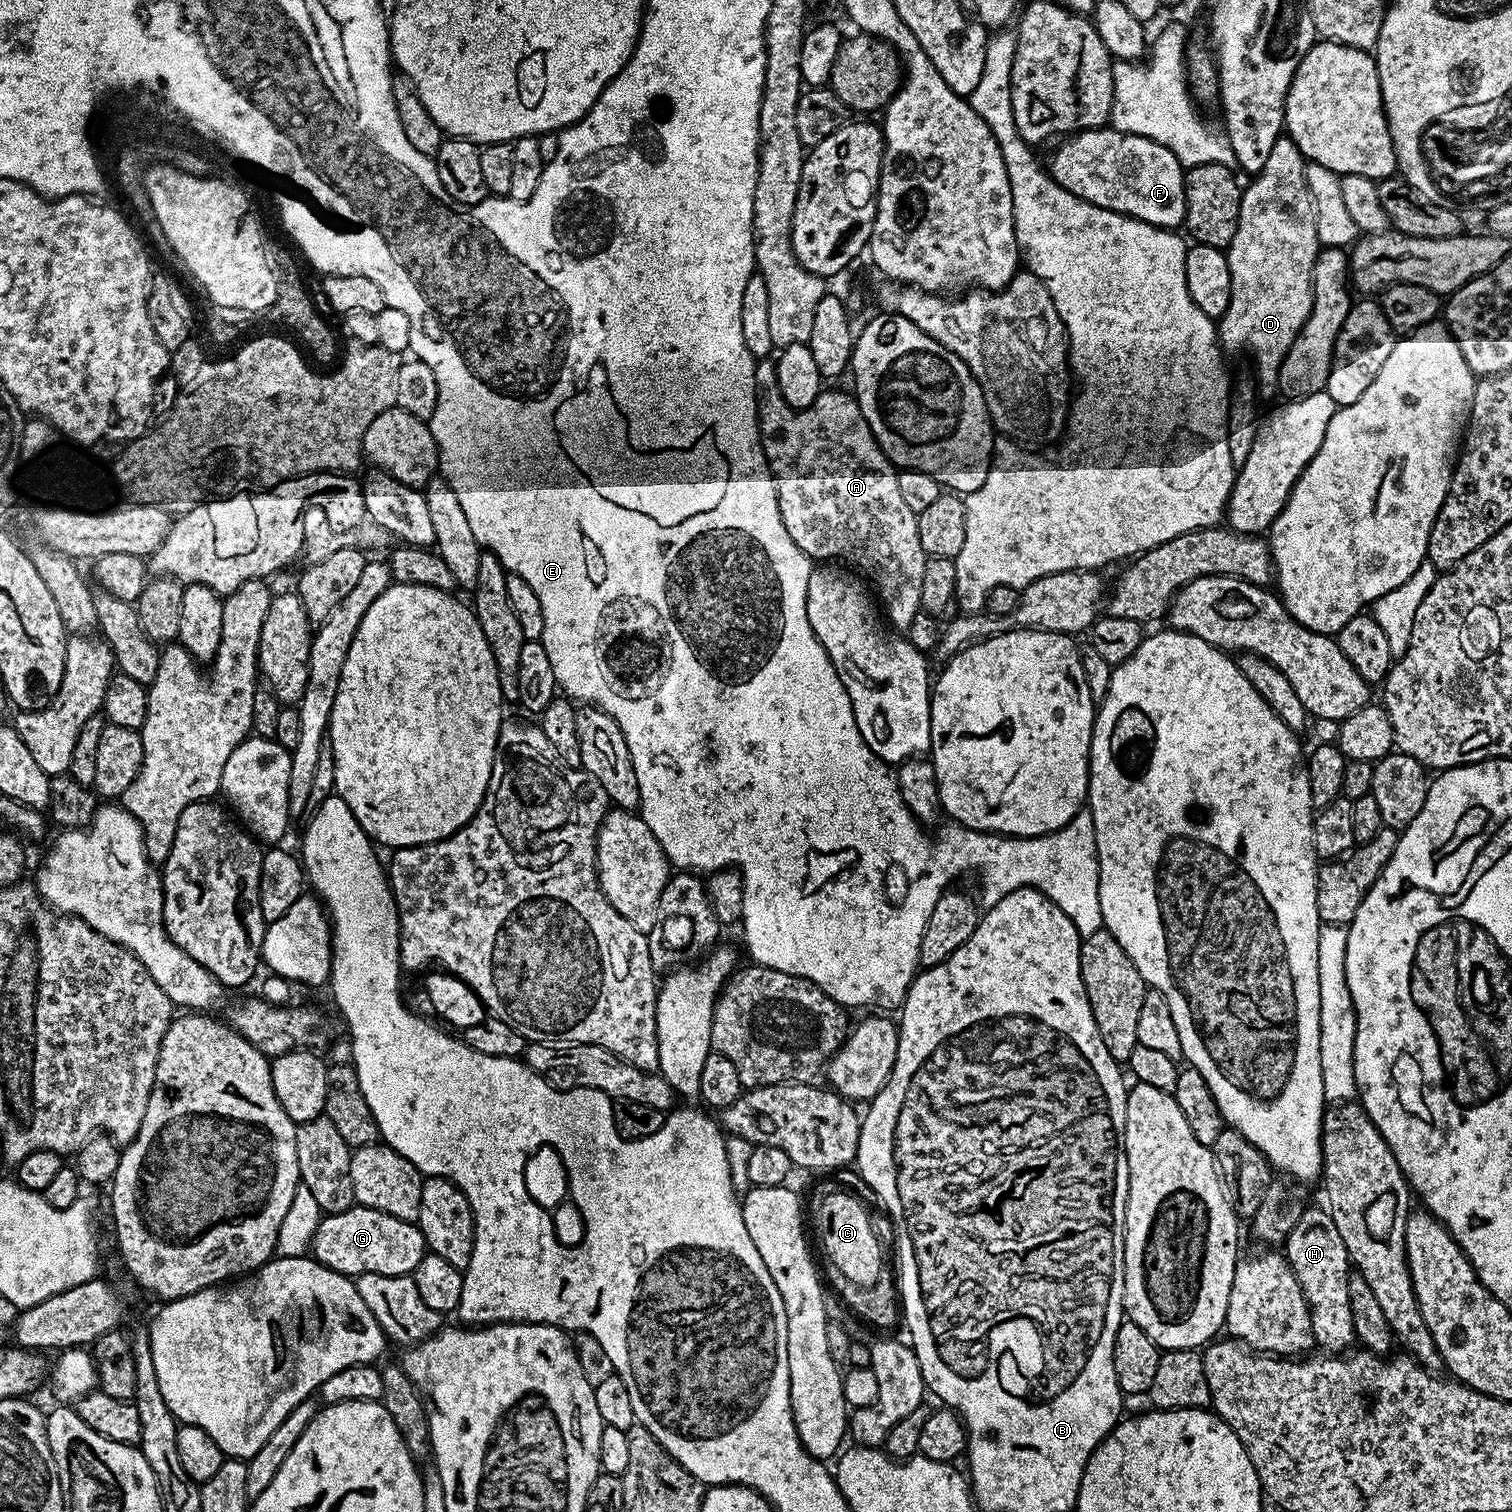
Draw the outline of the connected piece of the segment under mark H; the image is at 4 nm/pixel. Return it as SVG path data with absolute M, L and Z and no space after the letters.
M1305 1207L1302 1218L1294 1222L1290 1234L1284 1238L1282 1255L1298 1286L1302 1286L1302 1294L1310 1310L1315 1347L1328 1354L1347 1353L1356 1344L1348 1290L1350 1261L1346 1254L1346 1242L1342 1242L1338 1226L1334 1226L1334 1218L1323 1207Z

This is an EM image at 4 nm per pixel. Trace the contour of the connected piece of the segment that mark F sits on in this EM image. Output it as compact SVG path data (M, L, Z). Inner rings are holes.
M1105 126L1102 128L1085 128L1082 132L1069 135L1067 138L1061 139L1060 144L1056 148L1056 153L1052 156L1052 161L1046 164L1047 171L1050 173L1052 179L1058 182L1058 186L1062 186L1065 192L1074 194L1078 198L1082 198L1086 202L1090 202L1094 206L1102 206L1106 210L1114 210L1123 216L1133 216L1147 224L1153 224L1156 228L1167 228L1169 230L1176 230L1183 225L1184 215L1186 214L1186 190L1184 189L1184 165L1178 162L1178 158L1170 150L1166 150L1166 146L1162 146L1158 142L1154 142L1145 136L1138 134L1130 134L1129 132L1120 132L1117 128Z

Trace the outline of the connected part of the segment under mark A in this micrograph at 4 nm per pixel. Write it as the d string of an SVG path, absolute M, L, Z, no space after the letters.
M764 358L756 365L756 418L760 421L760 445L764 447L764 457L768 459L768 468L772 471L772 479L776 482L778 510L782 514L786 534L790 534L790 538L794 538L794 546L798 546L798 550L805 552L809 560L813 562L839 562L841 565L855 570L865 581L871 582L873 585L876 583L877 588L874 588L874 592L886 613L887 623L893 629L907 630L914 614L920 612L922 570L926 559L922 550L922 542L918 538L918 522L916 521L918 514L914 510L910 510L910 506L906 506L906 502L902 499L902 493L898 491L897 469L885 456L878 446L874 434L868 429L868 423L858 406L855 395L848 393L847 396L844 392L824 390L810 408L792 408L780 396L775 363L771 359Z

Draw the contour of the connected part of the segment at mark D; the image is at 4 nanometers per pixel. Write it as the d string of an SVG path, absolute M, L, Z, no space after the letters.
M1282 134L1274 142L1274 150L1270 150L1270 154L1266 157L1266 166L1262 166L1262 170L1255 173L1254 178L1240 193L1240 209L1238 210L1238 226L1234 230L1234 238L1228 243L1226 255L1228 265L1230 266L1230 306L1226 310L1226 314L1220 317L1218 321L1218 339L1220 347L1225 353L1228 352L1245 352L1246 355L1252 356L1252 360L1256 363L1255 379L1261 385L1275 385L1279 378L1280 367L1286 358L1287 352L1291 348L1291 344L1298 338L1299 332L1302 330L1308 316L1311 314L1312 306L1312 274L1316 266L1316 257L1319 255L1322 245L1318 238L1318 222L1316 221L1316 203L1308 189L1306 182L1306 174L1304 169L1306 161L1303 154L1298 150L1298 146L1291 140L1287 134Z

